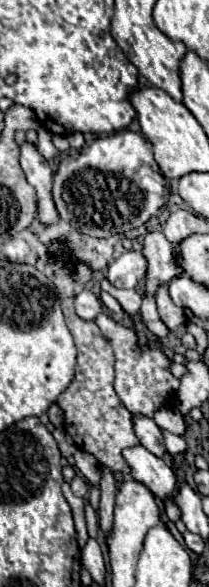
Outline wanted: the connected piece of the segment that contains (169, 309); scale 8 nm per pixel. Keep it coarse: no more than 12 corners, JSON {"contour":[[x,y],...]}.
{"contour":[[167,285],[157,291],[161,321],[169,329],[183,323],[185,311],[171,301]]}

